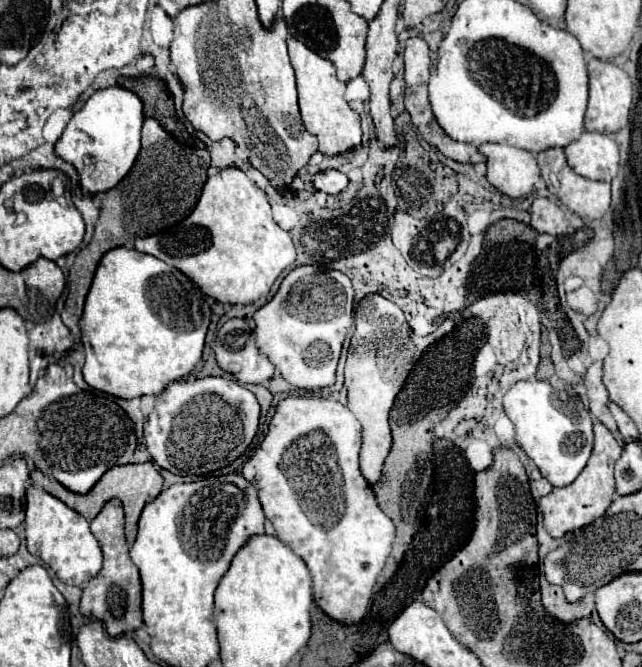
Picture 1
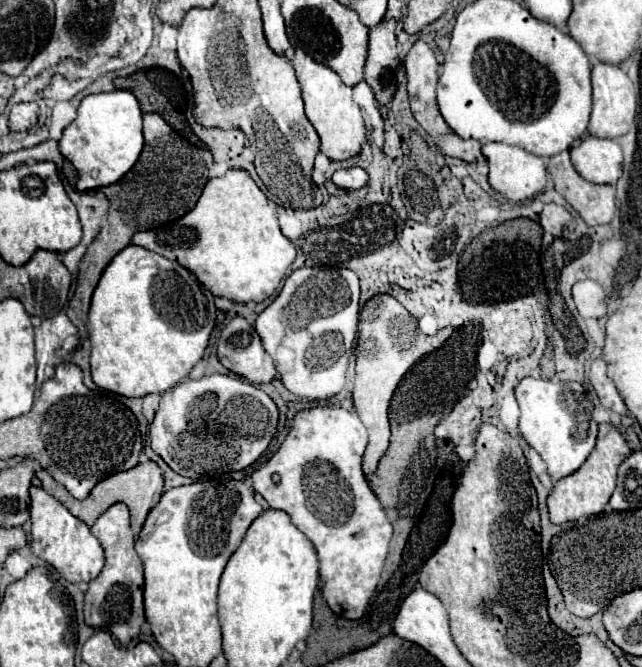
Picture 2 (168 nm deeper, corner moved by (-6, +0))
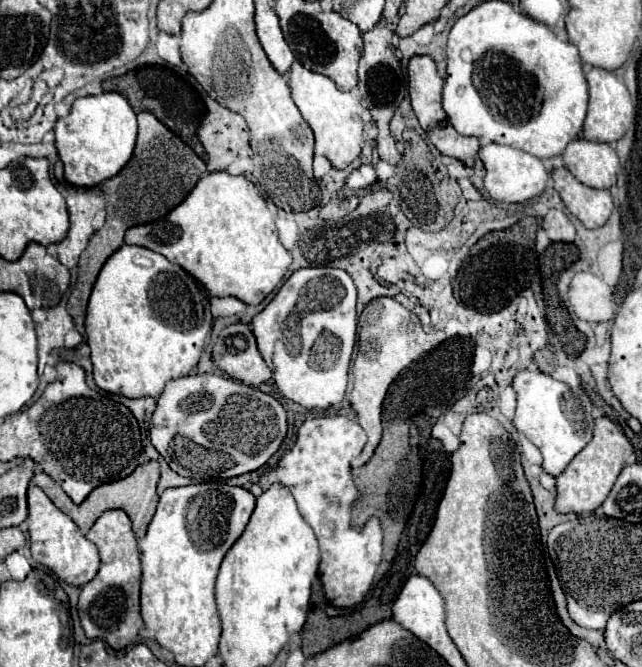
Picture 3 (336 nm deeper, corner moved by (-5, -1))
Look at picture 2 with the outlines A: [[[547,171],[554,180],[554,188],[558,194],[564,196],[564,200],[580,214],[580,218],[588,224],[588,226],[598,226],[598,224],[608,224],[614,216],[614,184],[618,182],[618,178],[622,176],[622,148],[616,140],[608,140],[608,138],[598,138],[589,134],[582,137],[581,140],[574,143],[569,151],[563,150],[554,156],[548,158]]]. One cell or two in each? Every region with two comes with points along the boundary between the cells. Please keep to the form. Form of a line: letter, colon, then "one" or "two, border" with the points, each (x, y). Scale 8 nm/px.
A: two, border (569, 151), (571, 164), (585, 179), (594, 183), (612, 185)

